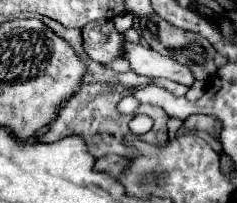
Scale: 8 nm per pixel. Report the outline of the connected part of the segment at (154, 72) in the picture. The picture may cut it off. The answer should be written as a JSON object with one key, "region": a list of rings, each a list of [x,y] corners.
{"region":[[[125,43],[123,59],[129,61],[131,71],[137,75],[163,77],[163,79],[183,83],[187,87],[195,81],[191,71],[185,65],[181,65],[169,57],[163,57],[157,51],[153,51],[151,47],[145,47],[141,43]]]}

